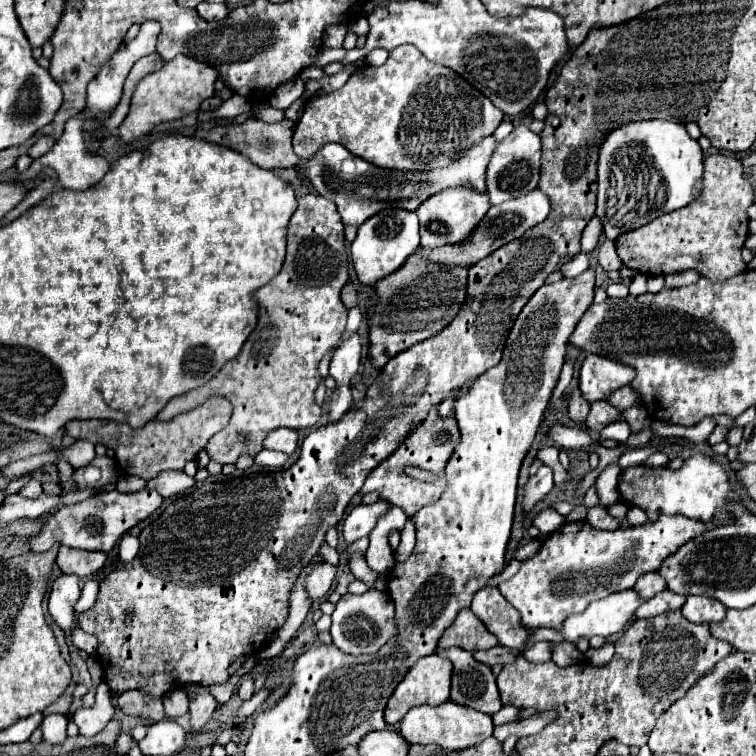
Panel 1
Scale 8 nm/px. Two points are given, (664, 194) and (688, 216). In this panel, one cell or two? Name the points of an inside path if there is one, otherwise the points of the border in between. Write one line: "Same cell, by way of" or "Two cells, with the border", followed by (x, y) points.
Two cells, with the border (626, 233), (654, 221), (657, 217), (662, 216), (662, 214), (672, 213), (696, 201), (703, 190), (705, 158)

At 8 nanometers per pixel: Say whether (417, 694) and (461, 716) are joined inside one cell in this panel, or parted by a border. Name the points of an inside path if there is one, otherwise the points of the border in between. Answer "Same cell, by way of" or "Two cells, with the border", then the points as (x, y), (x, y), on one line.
Two cells, with the border (400, 723), (407, 714), (407, 711), (413, 707), (426, 704), (437, 706), (449, 700)

